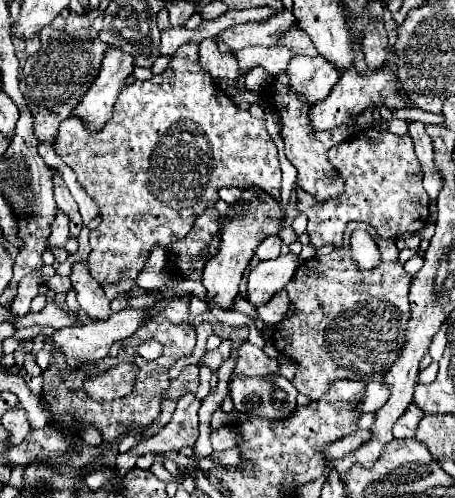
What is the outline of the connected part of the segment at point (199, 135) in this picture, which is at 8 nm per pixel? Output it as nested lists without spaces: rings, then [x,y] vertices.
[[[183,44],[177,48],[177,52],[171,56],[171,62],[169,62],[169,68],[161,74],[161,76],[153,76],[151,80],[145,80],[145,82],[135,82],[133,86],[125,86],[121,88],[119,96],[117,96],[117,102],[115,102],[115,108],[113,108],[113,116],[111,120],[97,132],[91,132],[91,130],[85,130],[85,122],[69,116],[65,118],[65,122],[61,122],[59,126],[59,132],[57,132],[57,138],[55,138],[55,144],[53,144],[53,150],[55,154],[77,174],[77,182],[85,188],[85,192],[95,200],[95,204],[99,206],[99,212],[103,216],[103,222],[91,230],[89,234],[89,242],[91,242],[91,254],[87,258],[89,262],[89,270],[91,270],[91,276],[103,284],[103,282],[109,282],[109,284],[115,284],[119,280],[135,280],[139,276],[139,272],[143,270],[143,264],[151,252],[151,248],[155,244],[161,244],[161,246],[169,246],[171,242],[177,242],[181,240],[183,236],[189,234],[189,230],[193,228],[193,222],[199,214],[205,212],[205,208],[211,208],[219,196],[217,196],[217,190],[223,188],[223,186],[239,186],[239,188],[247,188],[247,186],[259,186],[263,188],[265,192],[269,192],[275,200],[279,198],[279,188],[281,188],[281,168],[279,168],[279,158],[277,158],[277,148],[275,148],[275,142],[271,140],[271,136],[267,134],[265,130],[265,120],[261,118],[253,118],[249,114],[249,110],[241,110],[217,84],[215,80],[205,74],[205,70],[197,64],[197,50],[199,50],[199,44]]]

